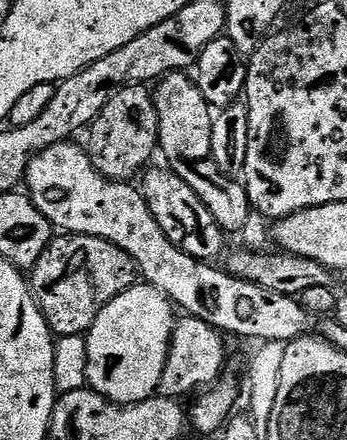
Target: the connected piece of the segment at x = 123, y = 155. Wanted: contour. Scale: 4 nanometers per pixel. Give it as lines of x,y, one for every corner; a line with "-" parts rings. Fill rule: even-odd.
146,84
122,86
110,95
100,116
88,127
92,164
105,178
124,182
141,175
151,165
150,157
159,149
157,108
151,87

